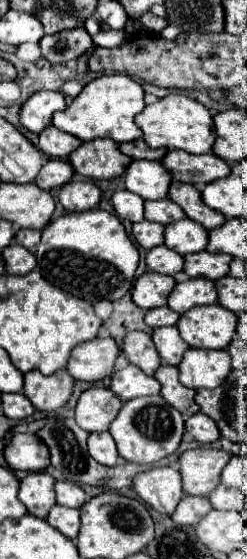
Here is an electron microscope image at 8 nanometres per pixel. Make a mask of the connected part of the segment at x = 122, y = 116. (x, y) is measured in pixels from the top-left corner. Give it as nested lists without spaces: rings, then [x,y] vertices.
[[[114,73],[92,79],[82,93],[68,105],[66,111],[54,115],[54,125],[60,131],[66,131],[82,141],[90,141],[96,137],[110,137],[116,143],[136,141],[142,137],[140,127],[134,123],[134,117],[144,109],[144,89],[138,81],[128,75]]]

